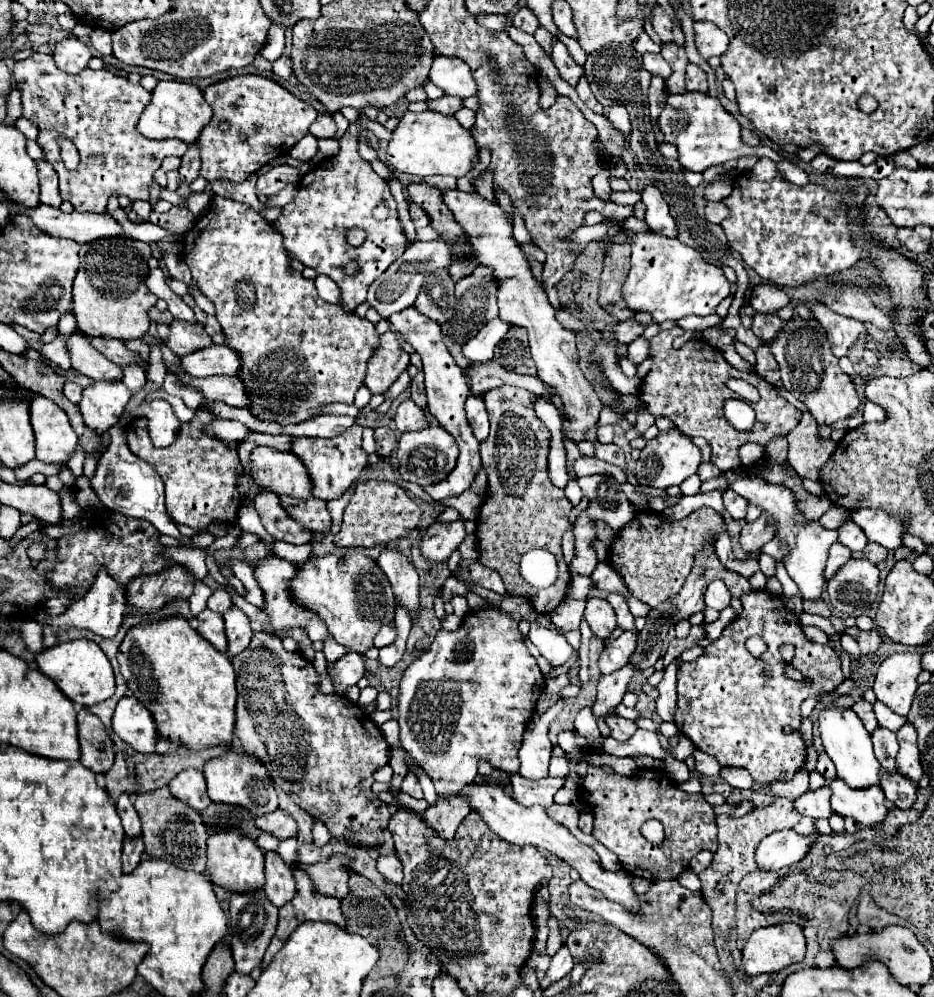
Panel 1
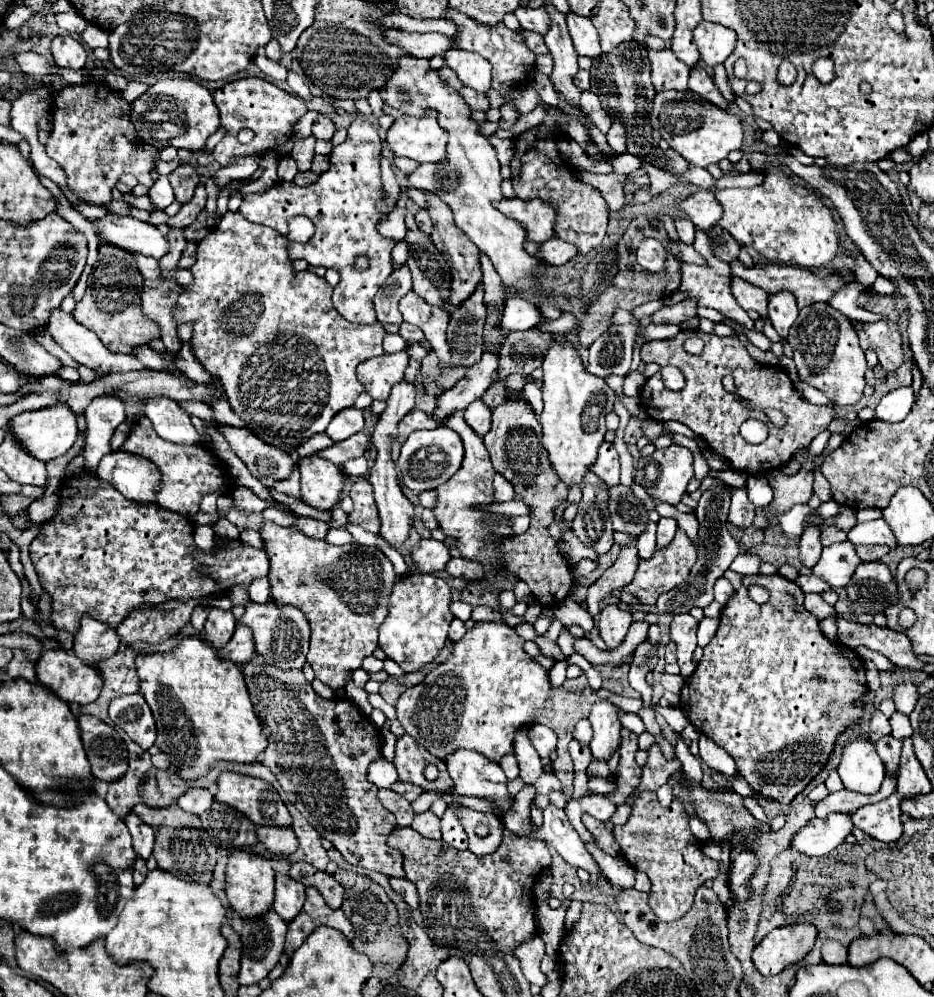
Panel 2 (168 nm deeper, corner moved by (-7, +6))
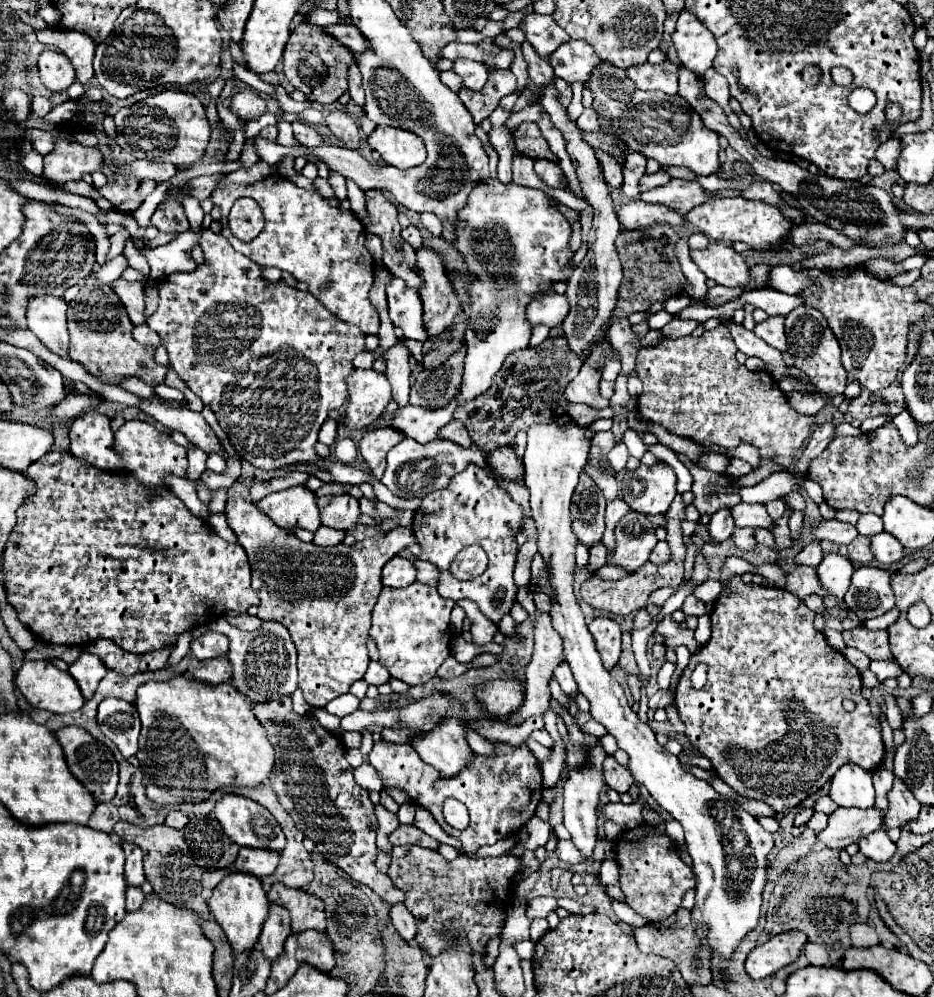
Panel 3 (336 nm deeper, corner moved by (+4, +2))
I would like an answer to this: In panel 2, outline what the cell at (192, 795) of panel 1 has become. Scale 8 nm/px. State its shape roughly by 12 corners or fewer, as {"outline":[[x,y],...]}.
{"outline":[[189,789],[177,805],[193,815],[213,805],[207,789]]}

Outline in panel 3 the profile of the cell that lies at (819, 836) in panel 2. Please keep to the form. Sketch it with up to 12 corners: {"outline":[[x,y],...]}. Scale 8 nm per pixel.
{"outline":[[836,809],[816,839],[844,849],[876,831],[882,815],[870,809]]}

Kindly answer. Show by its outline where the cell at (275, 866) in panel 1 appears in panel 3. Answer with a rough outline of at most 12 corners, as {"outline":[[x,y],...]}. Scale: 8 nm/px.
{"outline":[[270,903],[258,939],[264,955],[274,961],[292,929],[288,911]]}

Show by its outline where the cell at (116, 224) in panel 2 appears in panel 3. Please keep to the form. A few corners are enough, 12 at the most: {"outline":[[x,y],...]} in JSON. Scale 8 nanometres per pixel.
{"outline":[[188,229],[166,245],[138,251],[152,279],[194,271],[190,251],[206,229]]}

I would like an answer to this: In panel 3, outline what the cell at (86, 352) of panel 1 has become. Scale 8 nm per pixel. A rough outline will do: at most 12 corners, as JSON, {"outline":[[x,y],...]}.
{"outline":[[34,295],[28,329],[68,359],[66,303]]}

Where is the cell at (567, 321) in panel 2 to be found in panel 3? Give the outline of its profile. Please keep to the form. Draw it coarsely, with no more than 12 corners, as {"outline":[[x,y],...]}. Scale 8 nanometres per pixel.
{"outline":[[486,179],[456,249],[472,311],[460,395],[390,425],[434,441],[528,347],[535,294],[566,281],[572,231],[544,191]]}

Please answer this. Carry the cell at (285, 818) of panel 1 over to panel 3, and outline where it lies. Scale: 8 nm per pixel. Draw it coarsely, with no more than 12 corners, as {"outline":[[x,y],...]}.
{"outline":[[242,847],[236,871],[264,877],[274,873],[280,853]]}

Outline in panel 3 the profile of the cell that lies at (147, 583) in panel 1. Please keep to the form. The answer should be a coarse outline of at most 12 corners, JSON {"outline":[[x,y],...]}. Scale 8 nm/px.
{"outline":[[110,639],[88,643],[108,669],[122,675],[162,669],[172,647],[132,655]]}

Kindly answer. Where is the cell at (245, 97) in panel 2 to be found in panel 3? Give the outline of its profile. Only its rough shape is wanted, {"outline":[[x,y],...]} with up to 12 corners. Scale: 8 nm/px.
{"outline":[[252,89],[232,97],[230,111],[244,121],[268,111],[266,99]]}

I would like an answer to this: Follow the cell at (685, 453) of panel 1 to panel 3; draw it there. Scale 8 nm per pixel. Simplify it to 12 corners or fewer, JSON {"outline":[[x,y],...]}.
{"outline":[[658,461],[626,471],[622,499],[666,513],[678,495],[674,469]]}

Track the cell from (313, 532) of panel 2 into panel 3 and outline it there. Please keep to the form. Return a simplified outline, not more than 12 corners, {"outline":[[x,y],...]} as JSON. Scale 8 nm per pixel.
{"outline":[[318,527],[316,545],[338,545],[346,537],[344,531]]}

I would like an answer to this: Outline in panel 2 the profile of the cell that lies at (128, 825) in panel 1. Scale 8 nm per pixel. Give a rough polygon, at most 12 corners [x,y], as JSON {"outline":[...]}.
{"outline":[[135,813],[125,817],[137,857],[153,853],[153,829],[143,825]]}

